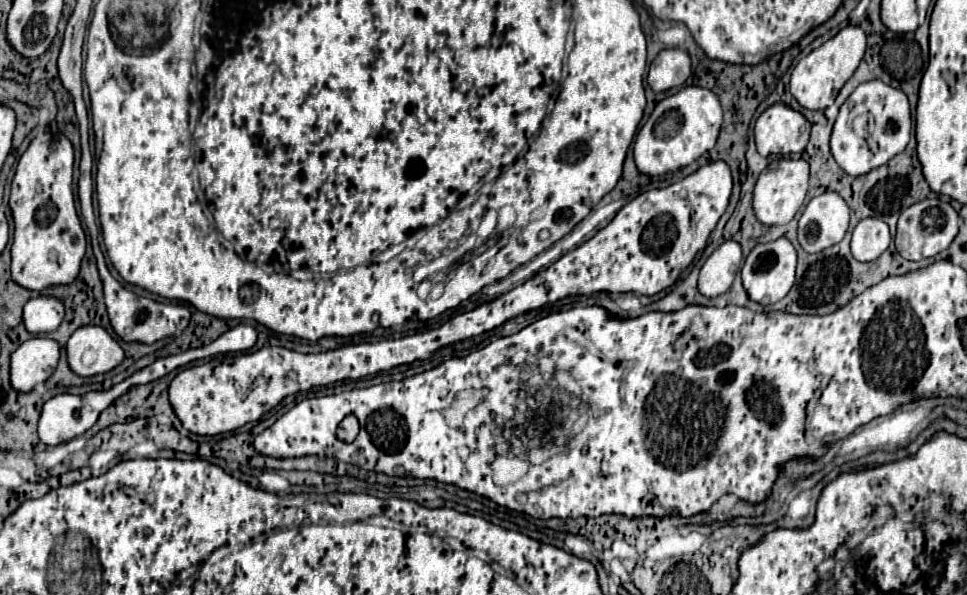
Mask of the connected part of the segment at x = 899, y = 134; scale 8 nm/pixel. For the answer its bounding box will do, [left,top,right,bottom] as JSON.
[832,81,912,177]

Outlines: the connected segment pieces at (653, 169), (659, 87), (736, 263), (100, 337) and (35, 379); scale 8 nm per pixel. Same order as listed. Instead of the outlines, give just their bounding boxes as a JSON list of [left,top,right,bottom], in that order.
[[634,87,722,175],[648,47,690,93],[698,239,742,297],[66,325,124,377],[10,337,60,391]]

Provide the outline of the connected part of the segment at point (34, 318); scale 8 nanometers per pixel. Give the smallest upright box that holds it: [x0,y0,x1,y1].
[24,297,64,333]

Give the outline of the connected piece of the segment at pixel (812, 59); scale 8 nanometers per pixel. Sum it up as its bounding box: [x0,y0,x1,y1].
[790,25,866,109]

